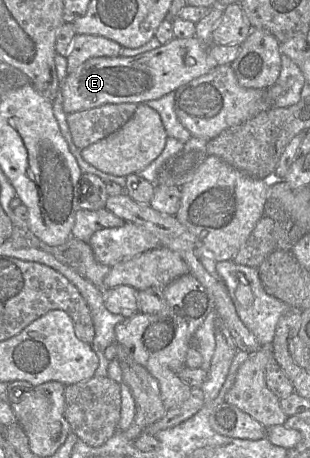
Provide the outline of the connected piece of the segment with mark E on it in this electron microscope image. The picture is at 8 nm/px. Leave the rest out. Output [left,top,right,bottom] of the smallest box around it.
[61,36,214,114]

